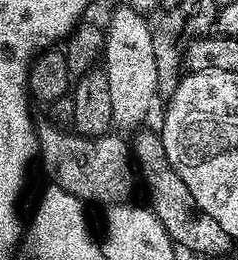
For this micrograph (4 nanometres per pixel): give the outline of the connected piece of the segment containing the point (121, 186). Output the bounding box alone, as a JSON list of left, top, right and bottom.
[36,124,138,207]

